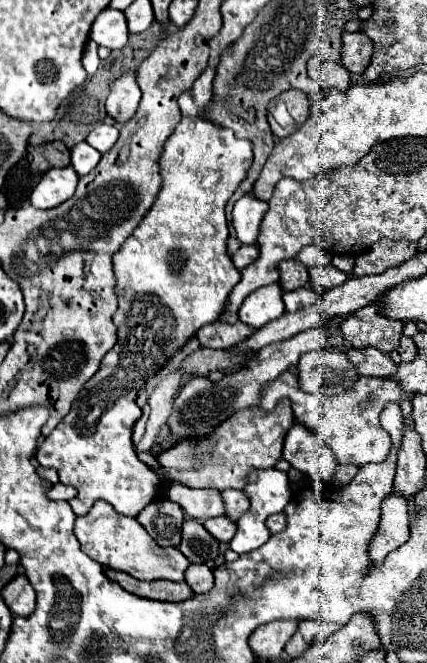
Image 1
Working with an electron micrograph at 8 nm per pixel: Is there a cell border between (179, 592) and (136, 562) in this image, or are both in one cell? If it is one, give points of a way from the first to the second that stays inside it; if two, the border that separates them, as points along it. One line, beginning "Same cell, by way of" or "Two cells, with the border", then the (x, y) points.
Two cells, with the border (103, 566), (127, 573), (129, 576), (132, 576), (134, 577), (134, 579), (140, 581), (185, 581)

